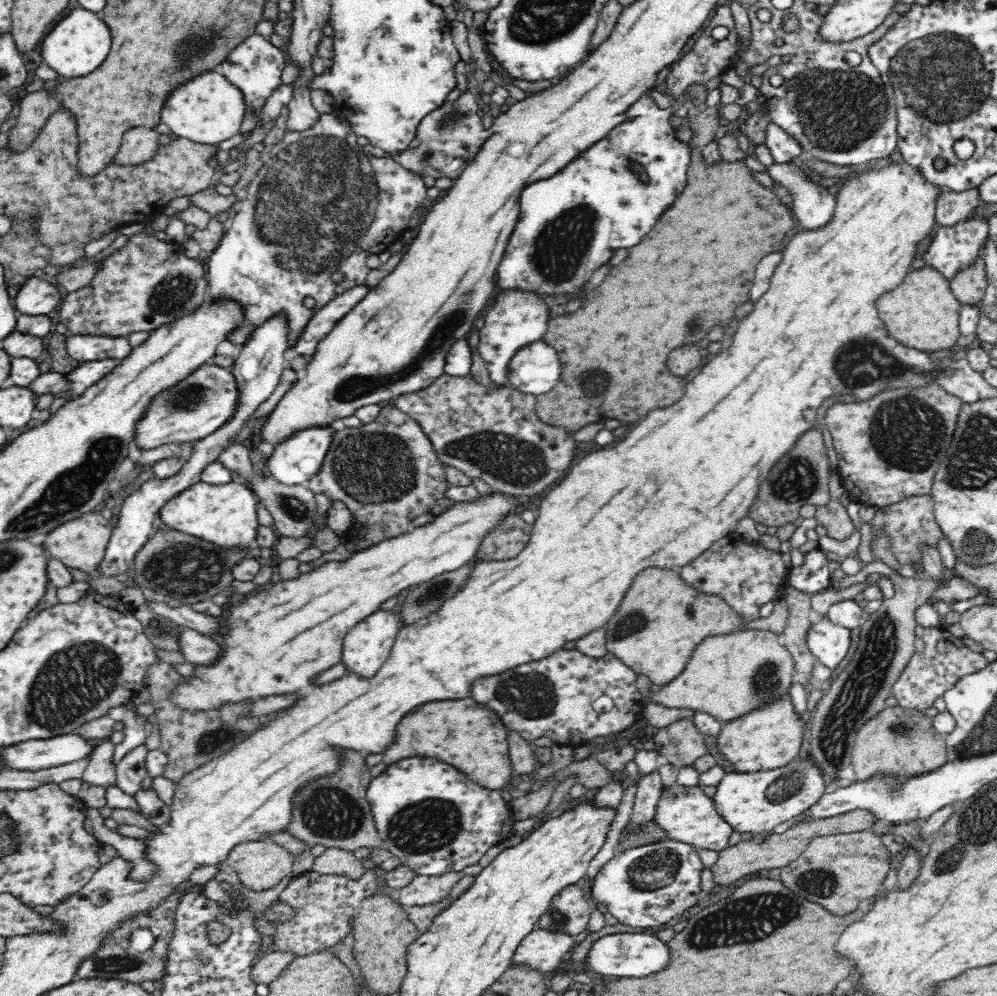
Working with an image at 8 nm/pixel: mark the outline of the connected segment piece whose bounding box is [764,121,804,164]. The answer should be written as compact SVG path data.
M771 121L766 123L764 144L769 148L774 163L789 163L800 154L804 154L800 143L788 135L783 128Z

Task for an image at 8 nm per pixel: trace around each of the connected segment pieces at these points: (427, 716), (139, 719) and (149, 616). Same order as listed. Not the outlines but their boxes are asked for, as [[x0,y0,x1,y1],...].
[[383,698,511,790],[109,705,150,766],[132,603,182,652]]

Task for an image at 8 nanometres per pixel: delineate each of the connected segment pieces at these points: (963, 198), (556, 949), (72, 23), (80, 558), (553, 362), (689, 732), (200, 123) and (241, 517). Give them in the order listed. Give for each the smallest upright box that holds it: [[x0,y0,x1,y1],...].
[[935,189,981,226],[512,927,573,973],[42,10,112,79],[42,512,113,580],[507,339,560,395],[653,718,709,768],[161,68,246,145],[158,481,260,552]]

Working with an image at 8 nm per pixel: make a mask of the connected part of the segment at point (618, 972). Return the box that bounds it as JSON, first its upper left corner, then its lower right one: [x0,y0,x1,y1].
[583,934,670,978]

